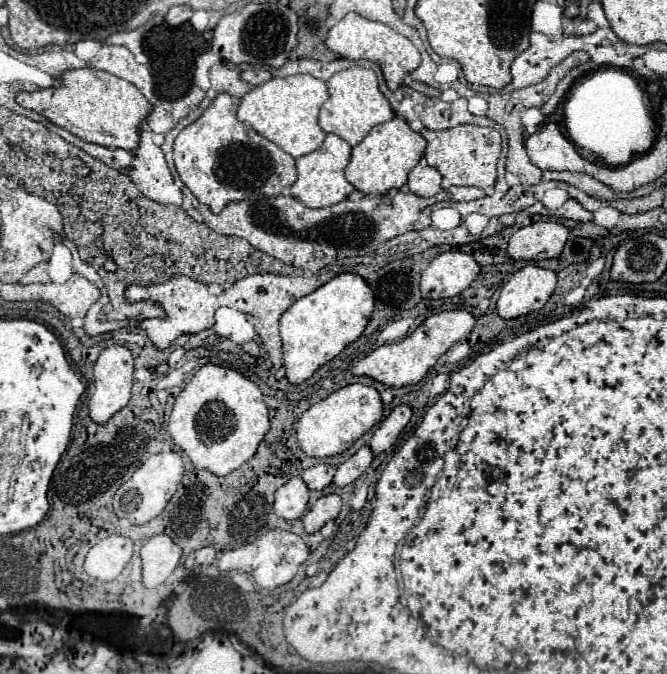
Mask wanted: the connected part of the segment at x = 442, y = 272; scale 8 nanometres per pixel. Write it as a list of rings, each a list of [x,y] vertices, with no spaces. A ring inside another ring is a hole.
[[[460,250],[444,252],[436,256],[428,268],[422,272],[420,290],[422,298],[452,298],[466,290],[478,278],[480,266],[476,260]]]

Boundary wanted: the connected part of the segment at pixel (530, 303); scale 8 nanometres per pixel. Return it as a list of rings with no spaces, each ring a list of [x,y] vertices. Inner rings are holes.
[[[524,266],[502,288],[496,310],[502,318],[526,316],[534,310],[540,310],[548,298],[554,294],[556,274],[540,266]]]

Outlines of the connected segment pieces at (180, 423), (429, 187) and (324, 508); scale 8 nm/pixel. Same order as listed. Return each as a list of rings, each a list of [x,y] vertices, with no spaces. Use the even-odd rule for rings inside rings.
[[[204,364],[192,376],[176,398],[168,422],[172,440],[190,462],[216,476],[226,476],[250,460],[268,428],[268,408],[260,388],[244,374],[216,364]]]
[[[426,164],[414,166],[408,174],[408,188],[416,196],[434,196],[434,194],[438,194],[442,190],[440,182],[442,182],[440,172],[432,166],[426,166]]]
[[[326,494],[304,514],[304,528],[308,534],[318,532],[328,520],[334,520],[340,514],[342,498],[338,494]]]

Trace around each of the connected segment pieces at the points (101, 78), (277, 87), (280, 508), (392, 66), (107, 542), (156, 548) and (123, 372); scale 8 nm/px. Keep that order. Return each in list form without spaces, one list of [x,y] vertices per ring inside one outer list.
[[[76,68],[66,70],[58,76],[60,86],[40,88],[36,92],[20,92],[16,102],[28,110],[42,114],[52,124],[76,134],[86,142],[94,142],[110,148],[134,150],[138,146],[138,132],[146,114],[150,112],[150,104],[142,96],[142,92],[130,82],[92,68]]]
[[[296,74],[288,78],[272,78],[254,90],[250,90],[238,108],[238,118],[252,126],[258,134],[280,146],[294,158],[314,152],[326,138],[326,132],[318,126],[318,110],[328,98],[324,80],[310,74]]]
[[[300,476],[290,478],[284,486],[276,490],[276,500],[274,500],[276,516],[284,520],[300,518],[308,506],[308,496],[310,496],[310,490],[306,482]]]
[[[346,14],[328,34],[326,38],[326,46],[342,56],[342,58],[348,58],[348,60],[360,60],[360,58],[366,58],[366,60],[372,60],[376,62],[382,72],[384,72],[384,78],[386,78],[386,84],[390,90],[396,90],[404,76],[408,76],[410,72],[414,72],[418,66],[420,66],[420,52],[418,48],[402,34],[394,32],[390,26],[386,24],[380,24],[380,22],[372,22],[372,20],[366,20],[362,18],[360,14]]]
[[[114,534],[100,540],[86,556],[84,570],[98,580],[114,580],[130,562],[134,542],[126,536]]]
[[[158,534],[142,546],[140,556],[142,556],[142,582],[146,588],[156,588],[176,570],[182,558],[182,548],[176,542],[172,542],[170,536]]]
[[[126,346],[106,348],[94,364],[96,392],[90,398],[90,418],[98,424],[112,418],[130,400],[134,356]]]

